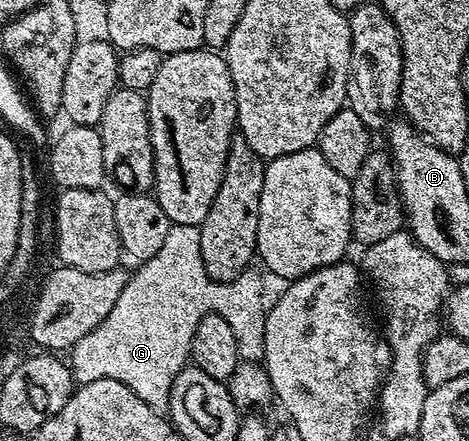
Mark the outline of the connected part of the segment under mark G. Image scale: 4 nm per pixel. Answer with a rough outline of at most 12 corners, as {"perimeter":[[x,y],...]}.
{"perimeter":[[172,224],[106,318],[69,350],[76,385],[113,378],[166,409],[210,312],[262,357],[289,283],[263,260],[205,270]]}

